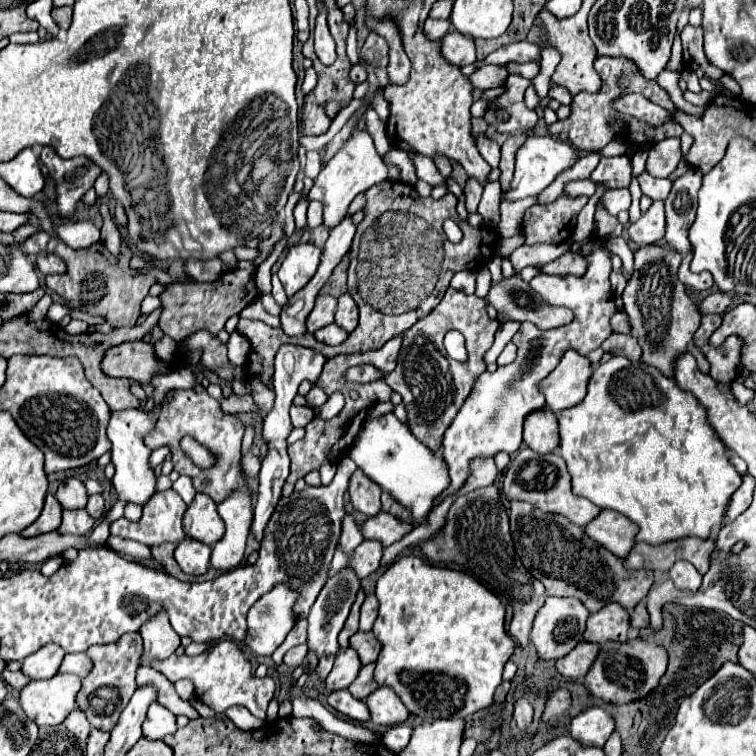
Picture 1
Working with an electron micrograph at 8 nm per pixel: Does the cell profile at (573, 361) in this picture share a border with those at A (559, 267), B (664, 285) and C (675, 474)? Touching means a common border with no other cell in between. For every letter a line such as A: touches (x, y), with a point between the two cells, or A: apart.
A: apart
B: apart
C: touches (583, 398)

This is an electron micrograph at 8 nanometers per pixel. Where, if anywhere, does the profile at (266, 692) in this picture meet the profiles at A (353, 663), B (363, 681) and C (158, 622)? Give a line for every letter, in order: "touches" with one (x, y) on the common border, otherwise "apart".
A: apart
B: apart
C: touches (163, 659)

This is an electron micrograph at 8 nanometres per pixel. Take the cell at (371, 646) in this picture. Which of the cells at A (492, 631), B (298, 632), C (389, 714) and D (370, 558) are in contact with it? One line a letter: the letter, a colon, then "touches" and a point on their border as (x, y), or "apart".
A: touches (379, 643)
B: apart
C: apart
D: apart

